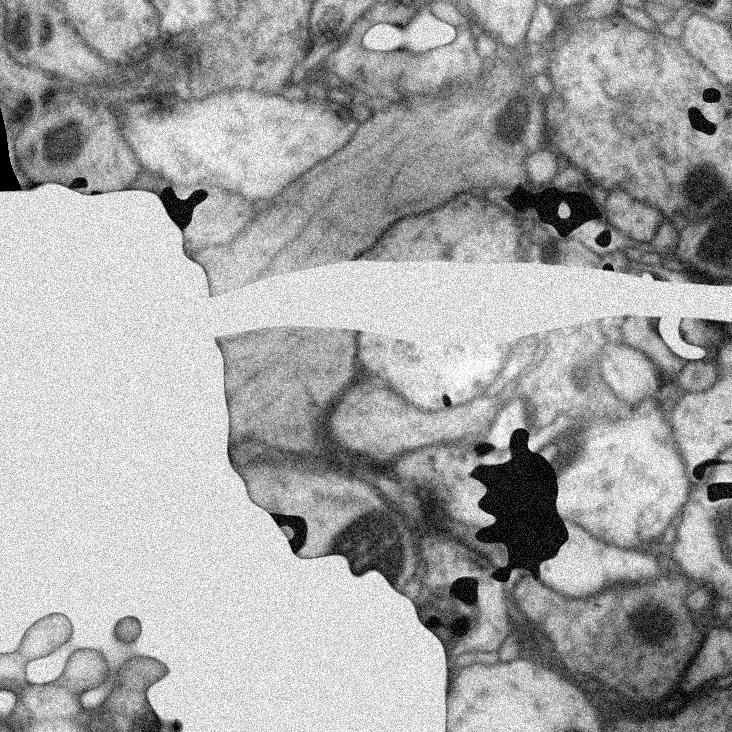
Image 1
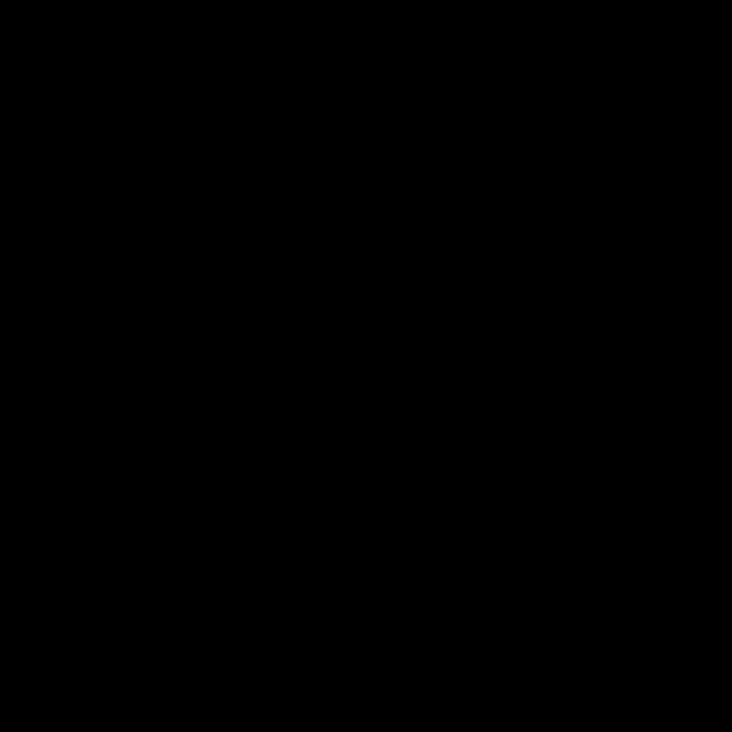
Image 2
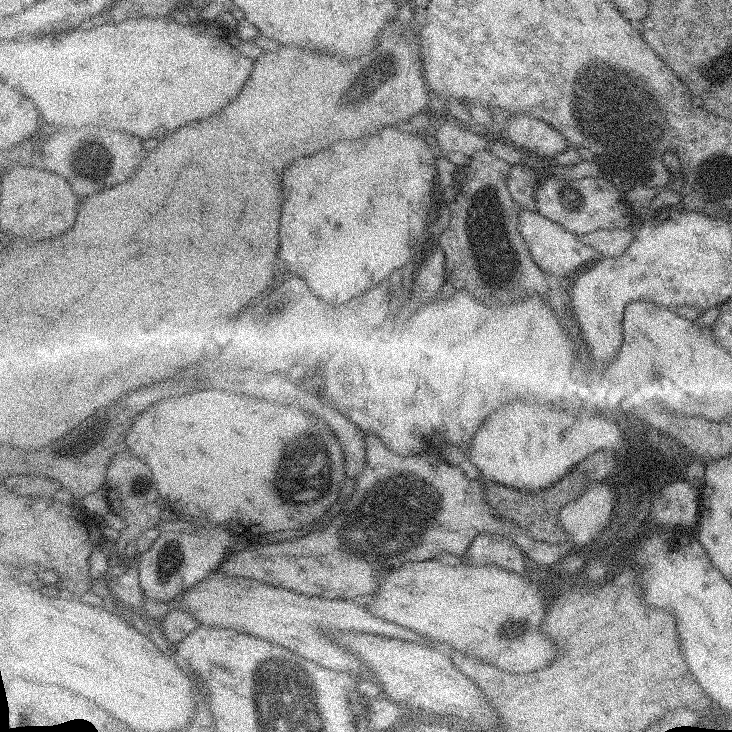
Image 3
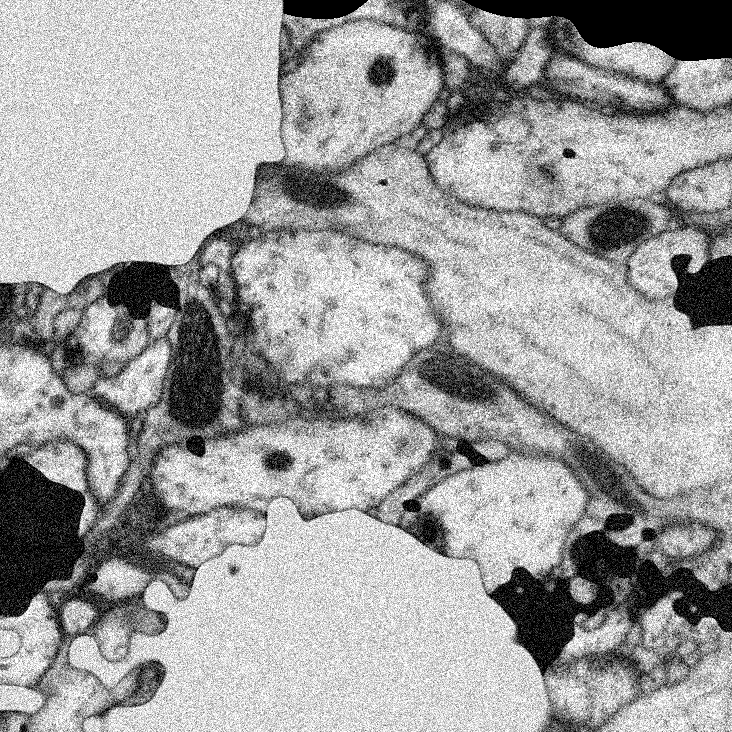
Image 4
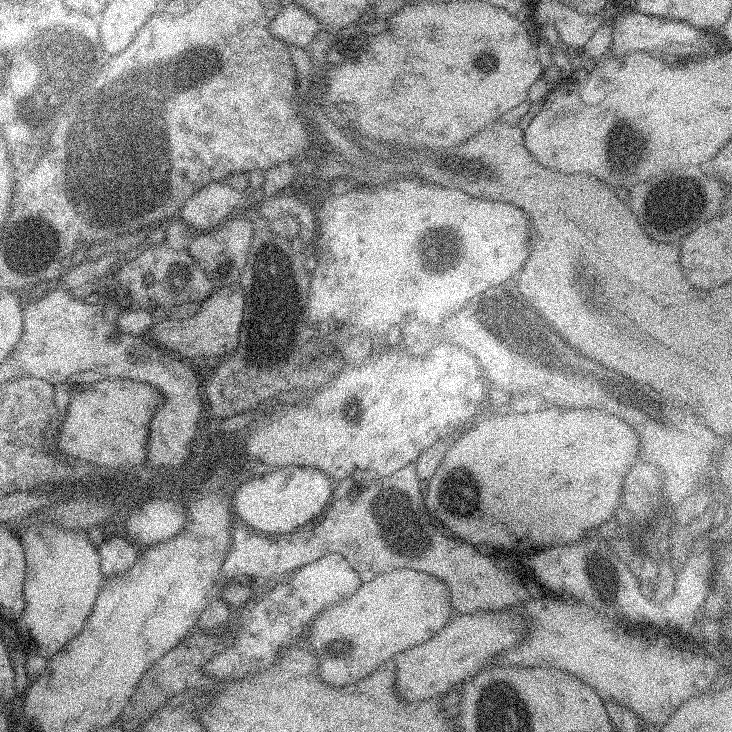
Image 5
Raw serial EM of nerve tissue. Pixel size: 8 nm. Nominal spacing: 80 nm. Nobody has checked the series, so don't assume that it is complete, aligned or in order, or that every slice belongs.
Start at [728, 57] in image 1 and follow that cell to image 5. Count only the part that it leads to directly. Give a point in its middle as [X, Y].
[118, 21]

